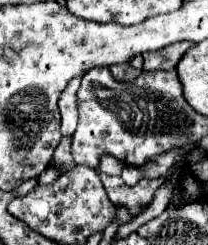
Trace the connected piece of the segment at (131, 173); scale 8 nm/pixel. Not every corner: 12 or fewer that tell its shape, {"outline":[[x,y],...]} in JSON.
{"outline":[[125,166],[121,178],[127,186],[133,186],[143,178],[135,166]]}

